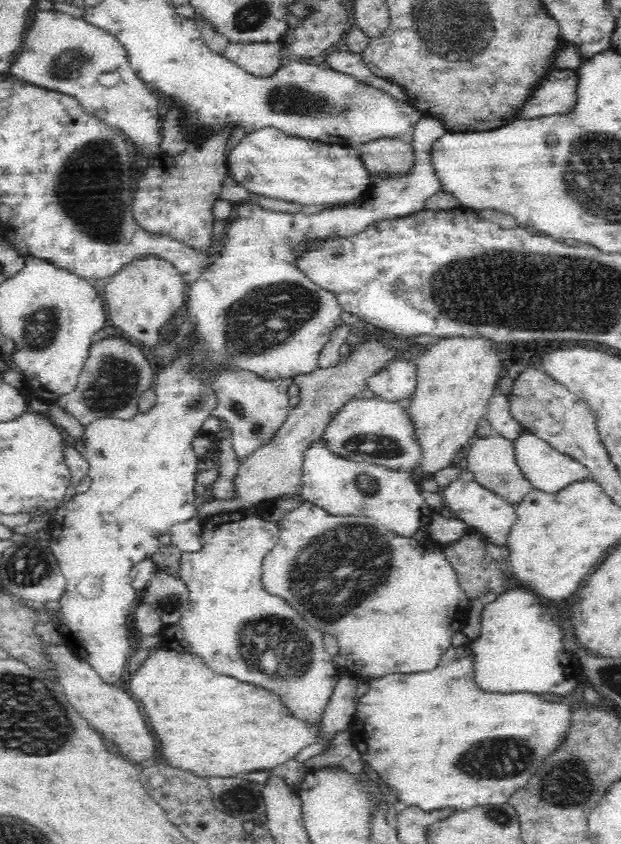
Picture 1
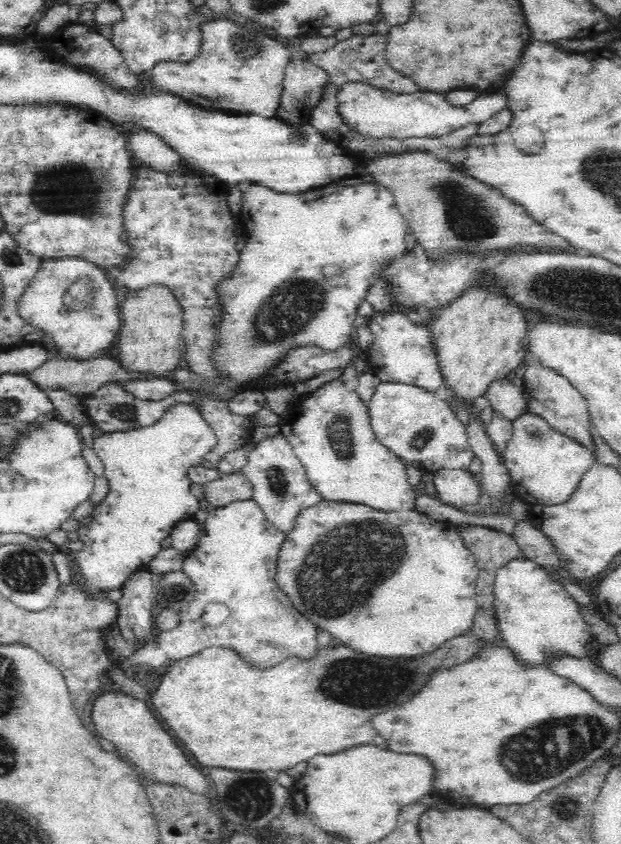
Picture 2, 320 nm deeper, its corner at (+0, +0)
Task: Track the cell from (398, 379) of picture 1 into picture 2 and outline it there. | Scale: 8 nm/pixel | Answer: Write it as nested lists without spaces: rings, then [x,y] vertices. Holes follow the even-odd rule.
[[[402,311],[375,312],[367,318],[367,323],[374,335],[372,346],[368,349],[368,358],[380,383],[413,385],[428,392],[445,386],[428,325],[412,322]]]

